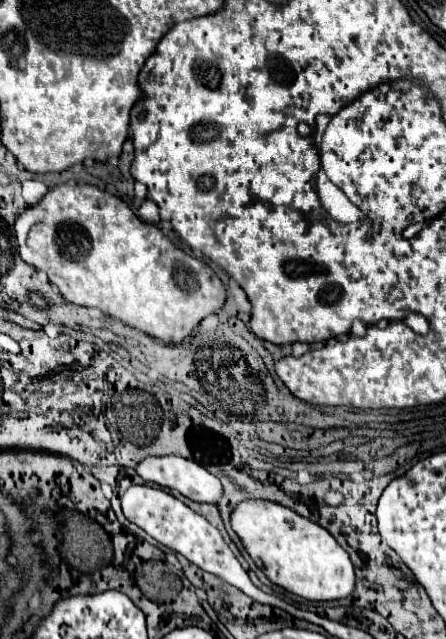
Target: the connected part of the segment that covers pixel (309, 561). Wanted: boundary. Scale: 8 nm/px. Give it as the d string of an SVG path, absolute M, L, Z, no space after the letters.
M247 500L231 514L231 526L245 544L245 550L265 576L305 600L341 600L355 590L355 568L349 554L319 524L293 510L265 500Z

